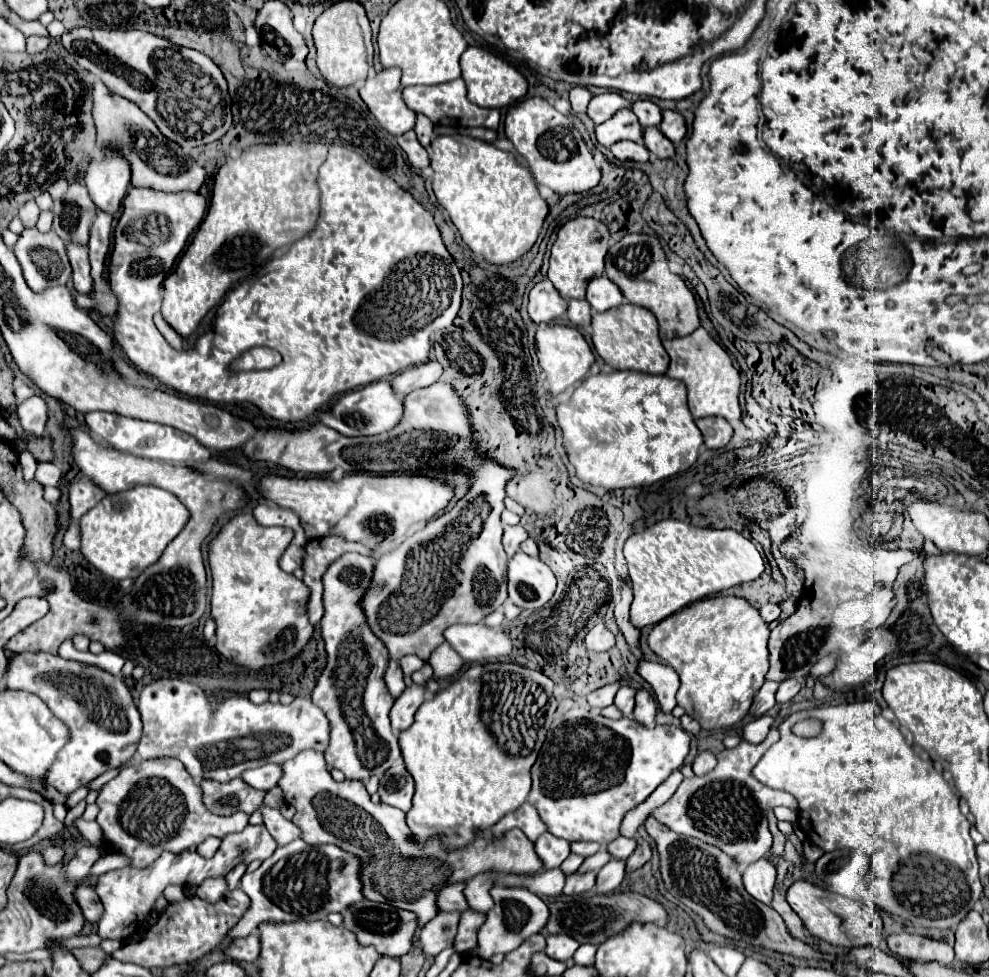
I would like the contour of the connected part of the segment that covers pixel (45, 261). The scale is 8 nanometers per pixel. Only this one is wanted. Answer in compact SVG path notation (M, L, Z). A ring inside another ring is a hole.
M37 228L23 230L13 250L29 288L35 292L41 292L47 286L67 284L71 278L65 242L55 232L41 234Z

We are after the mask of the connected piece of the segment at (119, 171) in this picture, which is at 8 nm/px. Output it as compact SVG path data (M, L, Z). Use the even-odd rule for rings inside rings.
M111 150L93 156L85 170L85 182L93 204L111 216L119 212L131 184L129 180L131 172L127 160Z

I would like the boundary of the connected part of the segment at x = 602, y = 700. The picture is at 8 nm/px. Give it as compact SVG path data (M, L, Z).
M621 684L603 686L603 688L595 690L595 692L591 692L591 694L587 696L587 702L589 702L593 708L599 708L599 710L601 710L601 708L607 708L607 706L613 704L613 698L615 698L619 686L621 686Z

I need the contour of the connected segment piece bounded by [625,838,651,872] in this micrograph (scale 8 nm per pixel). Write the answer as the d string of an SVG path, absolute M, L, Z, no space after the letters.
M639 838L635 852L625 860L625 862L627 862L627 872L633 872L633 870L641 868L641 866L643 866L645 862L649 862L649 860L651 860L651 848L649 848L647 840Z

